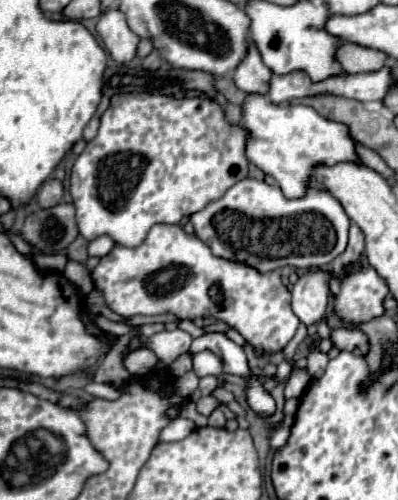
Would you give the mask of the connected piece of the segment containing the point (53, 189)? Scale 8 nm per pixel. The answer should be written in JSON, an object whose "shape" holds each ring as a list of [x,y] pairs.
{"shape":[[[48,179],[48,181],[40,187],[40,191],[36,193],[36,199],[38,199],[38,205],[40,205],[42,209],[46,209],[46,207],[58,205],[58,203],[62,201],[62,195],[64,195],[62,183],[60,183],[58,179]]]}

